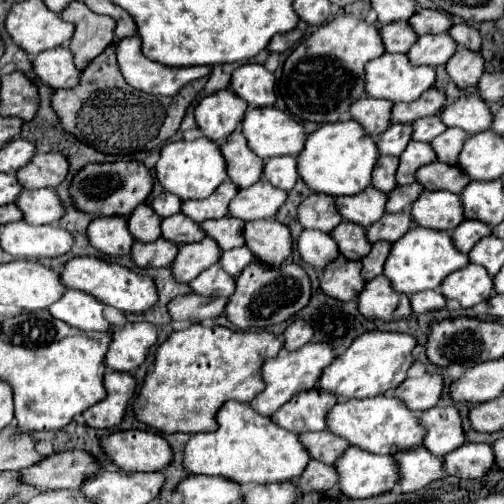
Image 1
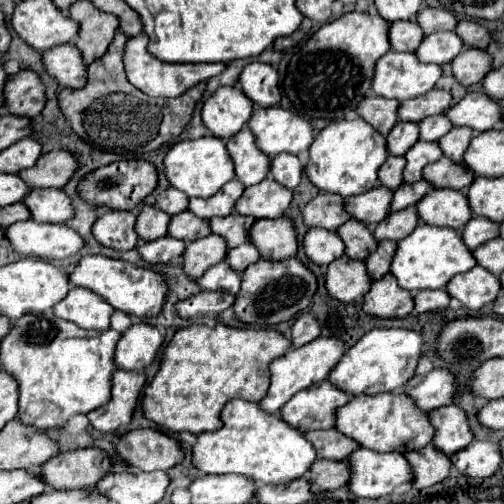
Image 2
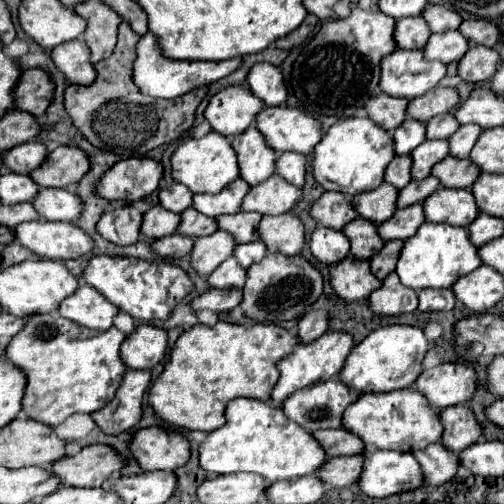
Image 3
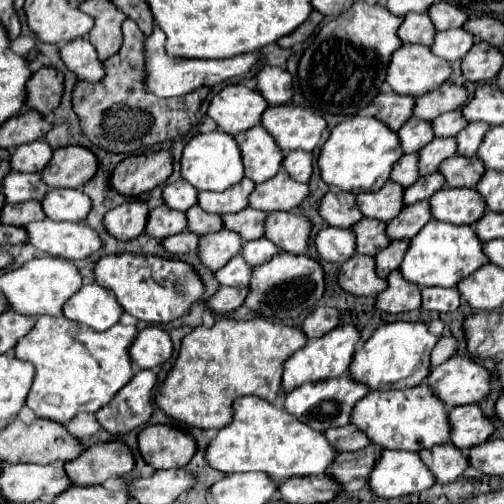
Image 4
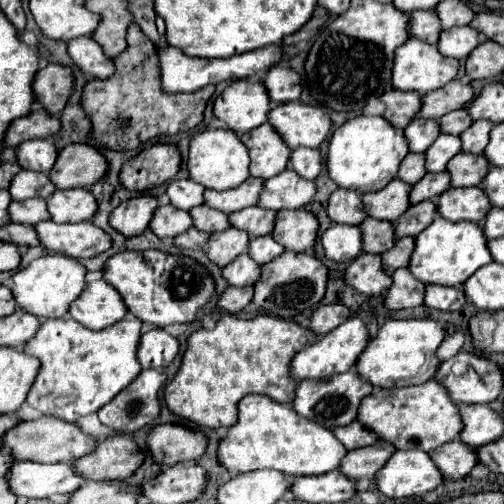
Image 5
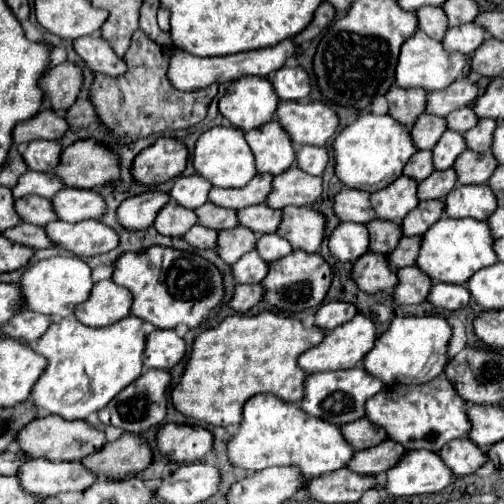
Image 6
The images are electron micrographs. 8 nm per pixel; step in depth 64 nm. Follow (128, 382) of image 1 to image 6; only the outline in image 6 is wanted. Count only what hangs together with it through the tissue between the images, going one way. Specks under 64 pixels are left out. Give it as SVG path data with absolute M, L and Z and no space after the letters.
M146 370L138 380L134 380L116 398L112 398L112 402L104 410L98 412L100 422L106 426L118 426L134 434L140 434L152 426L158 426L166 418L170 382L172 382L172 376L168 370Z

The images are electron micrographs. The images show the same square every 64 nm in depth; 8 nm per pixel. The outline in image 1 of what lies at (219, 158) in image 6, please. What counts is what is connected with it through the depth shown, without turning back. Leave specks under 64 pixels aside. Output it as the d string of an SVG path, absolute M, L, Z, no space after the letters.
M206 136L186 142L170 142L162 148L160 152L160 160L156 162L154 168L156 178L160 180L162 188L180 196L182 200L190 200L190 198L208 198L222 182L228 180L226 174L226 160L222 156L222 150L216 142L208 140Z

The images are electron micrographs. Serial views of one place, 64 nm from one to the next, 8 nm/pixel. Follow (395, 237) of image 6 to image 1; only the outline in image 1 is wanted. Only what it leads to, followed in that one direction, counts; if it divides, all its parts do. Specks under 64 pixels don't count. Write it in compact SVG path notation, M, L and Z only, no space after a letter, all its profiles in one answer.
M342 222L332 230L332 236L338 242L340 254L348 260L360 260L372 250L372 244L366 238L366 228L360 224Z

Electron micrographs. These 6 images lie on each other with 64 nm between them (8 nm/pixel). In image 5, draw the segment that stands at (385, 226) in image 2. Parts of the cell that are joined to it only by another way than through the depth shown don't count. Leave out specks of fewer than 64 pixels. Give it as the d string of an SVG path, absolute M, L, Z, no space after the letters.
M424 200L420 204L410 206L396 222L396 238L418 236L428 224L432 224L436 216L436 204L432 200Z

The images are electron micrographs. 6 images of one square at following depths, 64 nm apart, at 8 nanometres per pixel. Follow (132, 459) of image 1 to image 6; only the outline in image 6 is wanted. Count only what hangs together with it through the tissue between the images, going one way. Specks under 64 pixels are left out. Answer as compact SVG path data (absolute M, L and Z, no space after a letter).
M164 424L158 432L158 450L170 462L192 464L200 462L214 444L214 434L202 426Z

